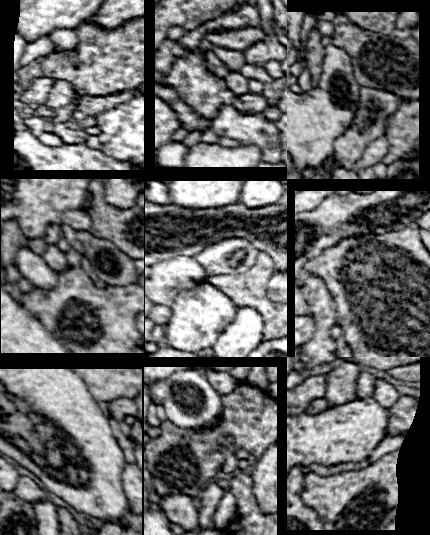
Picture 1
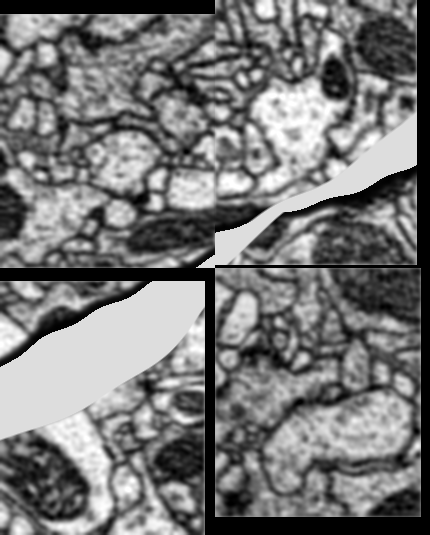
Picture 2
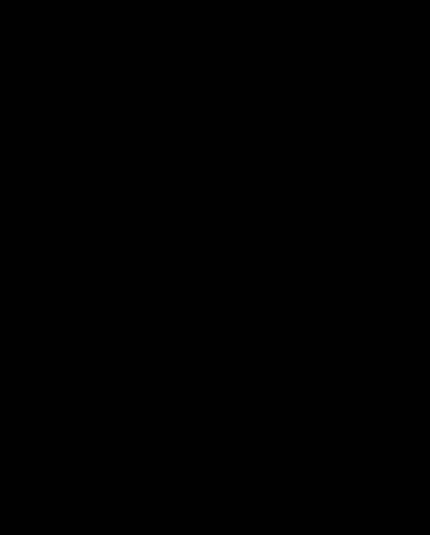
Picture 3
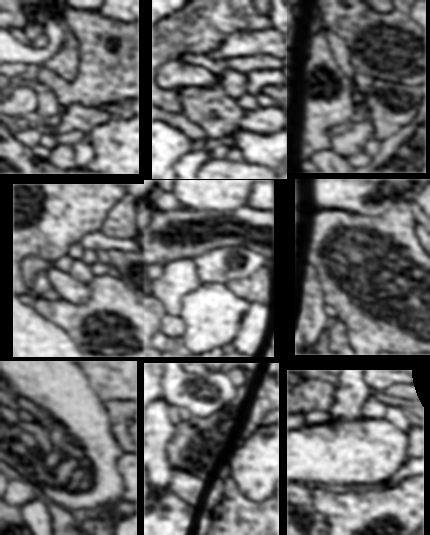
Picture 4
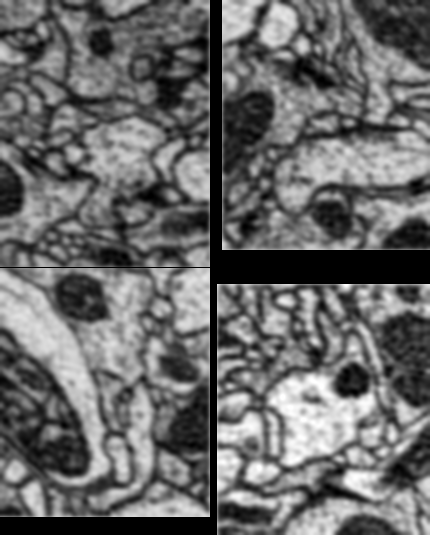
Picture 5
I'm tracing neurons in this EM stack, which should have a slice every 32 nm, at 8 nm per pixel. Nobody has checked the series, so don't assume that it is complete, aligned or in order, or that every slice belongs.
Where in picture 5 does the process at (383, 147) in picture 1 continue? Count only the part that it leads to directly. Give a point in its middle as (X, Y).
(373, 436)

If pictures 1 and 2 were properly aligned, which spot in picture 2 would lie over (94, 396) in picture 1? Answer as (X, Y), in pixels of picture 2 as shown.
(92, 414)

